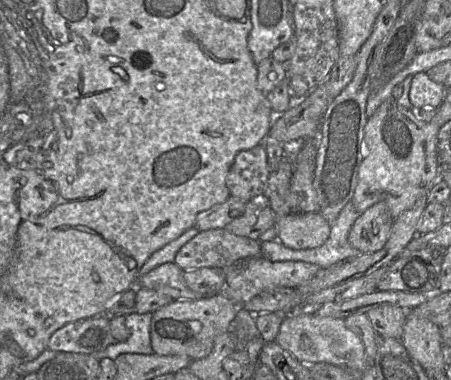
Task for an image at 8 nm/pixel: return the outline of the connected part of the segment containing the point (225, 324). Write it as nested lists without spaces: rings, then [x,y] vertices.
[[[223,293],[171,301],[152,313],[150,337],[153,354],[187,356],[192,361],[205,357],[212,350],[215,338],[232,330],[238,308]]]

